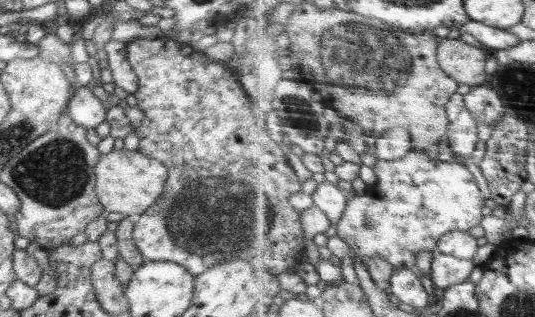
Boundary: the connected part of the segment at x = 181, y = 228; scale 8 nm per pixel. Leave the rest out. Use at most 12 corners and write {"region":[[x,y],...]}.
{"region":[[171,37],[126,56],[138,151],[168,169],[145,259],[274,277],[302,179],[238,69]]}

